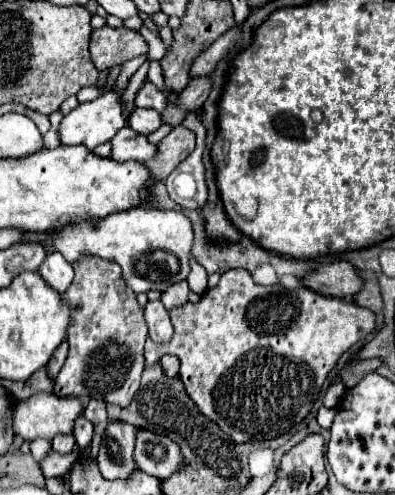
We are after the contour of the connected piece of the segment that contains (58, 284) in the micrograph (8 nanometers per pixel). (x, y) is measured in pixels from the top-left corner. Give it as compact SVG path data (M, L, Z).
M50 252L46 256L46 260L42 262L42 266L38 268L40 276L48 282L48 286L52 286L56 292L64 294L68 284L74 278L74 270L72 266L64 260L64 256L60 252Z

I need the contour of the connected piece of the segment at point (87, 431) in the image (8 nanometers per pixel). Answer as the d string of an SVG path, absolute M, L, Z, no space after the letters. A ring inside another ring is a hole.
M80 414L80 416L76 418L74 432L72 432L72 436L76 438L76 444L78 444L80 450L84 450L84 448L90 444L90 440L92 440L92 432L94 432L92 424L90 424L90 422Z

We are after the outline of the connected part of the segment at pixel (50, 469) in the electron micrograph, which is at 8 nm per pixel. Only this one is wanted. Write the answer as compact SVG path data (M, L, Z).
M50 450L40 462L40 470L44 472L46 478L62 478L72 468L72 464L76 460L78 460L76 452L72 452L72 454L58 454L58 452Z

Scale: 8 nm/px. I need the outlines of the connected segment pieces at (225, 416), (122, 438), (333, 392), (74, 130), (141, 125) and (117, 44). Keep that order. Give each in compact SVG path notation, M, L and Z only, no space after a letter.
M242 268L224 272L218 286L206 290L196 304L186 302L172 308L170 316L174 324L172 340L168 344L156 344L148 338L144 347L145 365L159 362L162 354L178 356L180 380L188 396L206 418L214 420L238 444L268 442L302 422L338 358L374 330L374 314L352 300L320 296L302 286L294 290L280 284L258 286Z
M108 422L98 450L98 466L104 478L128 478L136 464L132 460L136 428L124 422Z
M341 381L332 383L324 396L323 406L327 408L337 407L344 396L344 392L346 392L346 387Z
M106 92L92 102L78 104L58 126L62 146L86 146L94 150L98 144L110 142L112 136L126 126L122 114L122 98Z
M136 108L132 114L130 114L130 120L128 120L128 126L138 132L138 134L150 134L154 130L158 130L162 124L160 120L160 114L156 110L146 110L146 108Z
M104 26L92 32L90 52L98 72L110 72L110 68L124 64L136 56L148 52L146 40L142 40L140 32L128 30L124 26L110 28Z

